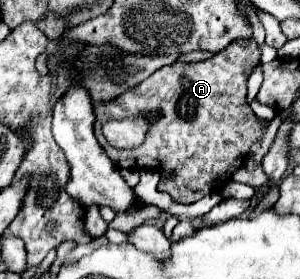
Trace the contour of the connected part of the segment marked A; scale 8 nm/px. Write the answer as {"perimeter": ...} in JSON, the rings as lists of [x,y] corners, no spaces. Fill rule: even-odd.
{"perimeter":[[[247,40],[247,46],[235,42],[229,50],[223,50],[205,62],[175,62],[163,66],[137,88],[123,94],[123,98],[93,108],[95,138],[119,168],[155,168],[159,172],[171,172],[173,178],[167,182],[161,180],[159,190],[167,192],[175,202],[193,204],[207,194],[213,194],[213,190],[221,190],[235,170],[243,166],[251,144],[265,134],[263,120],[259,120],[247,106],[245,66],[249,64],[259,64],[255,40]],[[153,110],[159,110],[161,118],[151,126],[143,146],[133,150],[115,150],[109,146],[101,132],[103,118],[125,118],[131,114],[149,114]]]}

